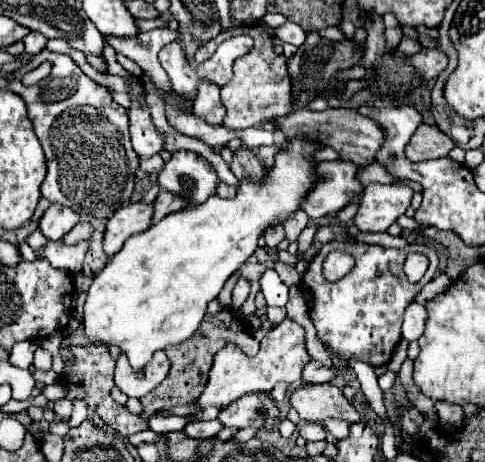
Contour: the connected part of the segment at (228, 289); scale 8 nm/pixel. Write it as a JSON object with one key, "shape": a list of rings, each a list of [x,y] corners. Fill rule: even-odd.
{"shape":[[[238,272],[231,275],[231,277],[229,277],[229,279],[226,281],[223,290],[218,296],[219,302],[223,308],[231,306],[231,294],[238,281],[238,278]]]}

